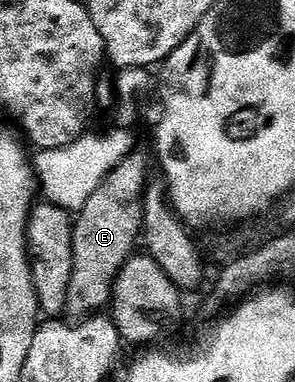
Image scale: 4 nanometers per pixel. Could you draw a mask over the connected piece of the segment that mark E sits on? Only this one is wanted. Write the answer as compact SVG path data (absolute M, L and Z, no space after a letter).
M132 153L116 169L109 172L107 178L98 187L90 199L75 214L72 227L72 270L70 271L70 287L66 295L66 313L72 319L87 319L99 314L100 309L112 300L112 288L120 269L133 256L136 241L141 240L142 226L144 223L144 202L142 200L148 181L148 161L140 154Z

